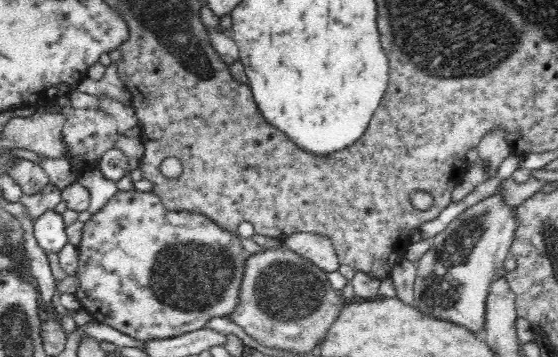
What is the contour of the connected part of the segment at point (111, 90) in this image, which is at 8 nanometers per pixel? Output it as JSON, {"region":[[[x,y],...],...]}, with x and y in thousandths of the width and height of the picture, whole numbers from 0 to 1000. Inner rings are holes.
{"region":[[[210,176],[190,185],[181,224],[163,224],[156,213],[136,244],[140,255],[170,269],[172,275],[199,272],[217,283],[224,297],[237,297],[237,269],[222,230],[213,218]]]}

